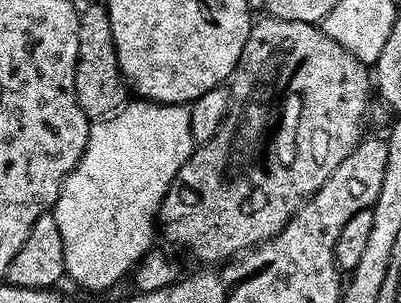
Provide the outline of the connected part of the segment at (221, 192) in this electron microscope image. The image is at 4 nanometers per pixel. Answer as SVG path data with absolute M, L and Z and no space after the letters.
M273 16L265 17L259 22L257 19L251 25L250 35L244 44L244 52L240 52L240 60L230 73L226 115L220 128L216 128L216 136L212 136L212 140L195 145L189 160L182 165L180 172L172 180L162 201L162 207L158 209L161 237L163 234L168 241L183 246L198 261L198 264L225 264L260 243L275 238L290 223L292 215L322 187L324 180L328 180L328 176L332 176L332 172L336 172L339 164L358 147L358 143L363 137L362 117L366 114L366 105L370 102L370 94L372 98L372 74L367 63L356 60L356 56L352 56L352 52L348 52L343 46L336 44L336 40L329 38L313 22L297 22Z

